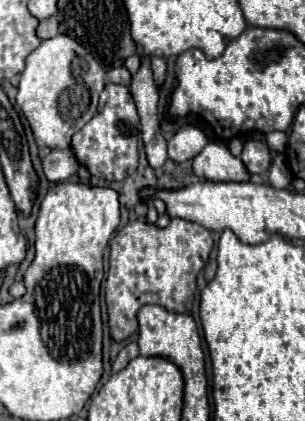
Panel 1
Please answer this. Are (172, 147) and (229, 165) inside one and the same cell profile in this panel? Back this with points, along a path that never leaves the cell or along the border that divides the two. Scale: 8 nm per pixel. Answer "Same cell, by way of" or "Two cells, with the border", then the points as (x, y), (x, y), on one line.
Two cells, with the border (192, 161), (207, 144), (210, 144), (211, 140)

